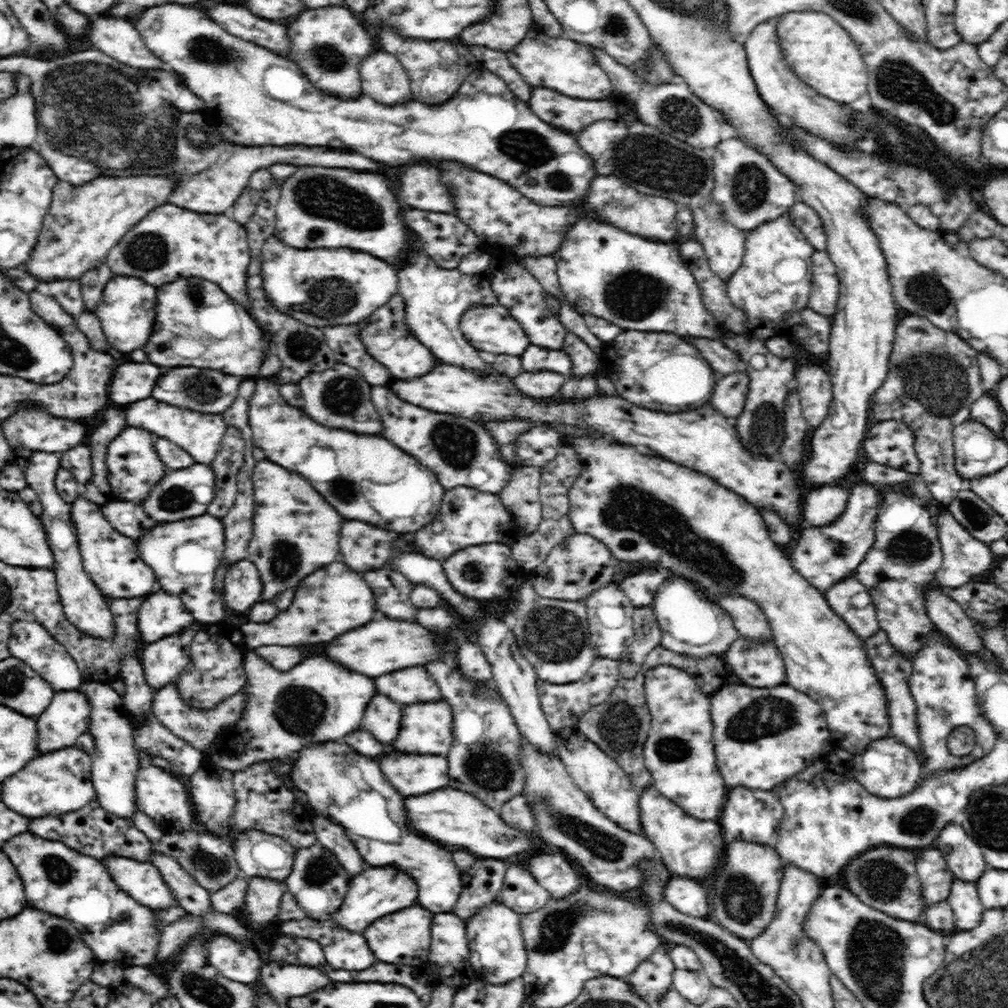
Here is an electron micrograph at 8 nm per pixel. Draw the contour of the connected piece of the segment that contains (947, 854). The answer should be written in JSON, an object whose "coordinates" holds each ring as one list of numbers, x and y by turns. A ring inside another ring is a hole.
{"coordinates":[[960,823,944,828,934,848,945,857,946,864,958,880,976,883,988,868,978,844]]}

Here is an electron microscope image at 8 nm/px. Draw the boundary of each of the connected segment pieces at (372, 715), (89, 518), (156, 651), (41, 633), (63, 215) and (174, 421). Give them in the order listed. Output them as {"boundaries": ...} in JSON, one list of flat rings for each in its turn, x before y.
{"boundaries":[[[378,694,370,708,366,710,366,716,362,720,362,728,380,738,384,746,390,746,400,732,400,720,402,720,402,704,396,704,388,700,386,696]],[[82,494,75,497,71,503,70,518,78,544,84,570,90,575,92,583,101,590,107,598,125,599,130,597,148,596,156,576,150,566,146,566,140,558,138,546,132,538,118,534,110,521,102,512,102,505,90,501]],[[194,620,186,629,181,629,167,637,145,644,140,652,146,683,156,692,172,681,178,681,179,675,190,663,190,646,197,632,205,625]],[[34,621,17,622,12,628,13,636,9,639,10,655,26,661,55,691,76,691,84,677,72,655,40,624]],[[99,176,83,185,59,180,42,236,38,236,38,248,34,248,34,260,26,264,26,270,39,282,80,278,87,270,104,264,110,249,149,212,168,203,174,188,178,188,174,176]],[[154,398,138,400,134,404,124,406,128,426,143,428,155,436,174,442,180,449,190,453,198,464,211,464,218,456,221,443,226,433,227,424,221,413,203,413,184,410,178,406,170,406,166,402,158,402]]]}

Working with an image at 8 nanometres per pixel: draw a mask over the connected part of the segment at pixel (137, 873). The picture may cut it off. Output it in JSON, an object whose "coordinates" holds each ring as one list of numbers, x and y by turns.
{"coordinates":[[116,856,101,860,109,867,122,891,139,903,162,911,180,907,181,901,176,899,176,894,172,893,162,873,152,863]]}

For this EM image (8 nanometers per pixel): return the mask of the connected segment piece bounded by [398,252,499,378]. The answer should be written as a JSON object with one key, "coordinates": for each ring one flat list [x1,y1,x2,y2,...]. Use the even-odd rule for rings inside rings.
{"coordinates":[[408,252,410,260,398,268,398,293,402,294,406,304,406,317,412,324,414,332,418,332,418,340,433,352,433,355,442,364,454,364,467,370,475,370,481,376,494,374,494,368,486,364,459,330,462,314,476,305,498,305,494,291,491,290,489,271,476,274,462,274,457,268,442,270,432,260,428,260,420,252]]}

